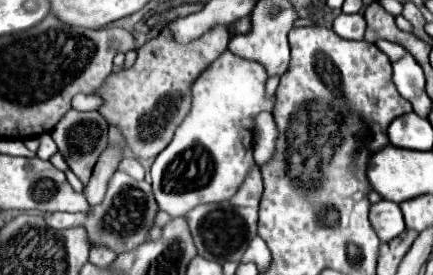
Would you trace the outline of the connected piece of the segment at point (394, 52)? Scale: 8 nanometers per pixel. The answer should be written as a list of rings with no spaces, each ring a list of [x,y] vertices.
[[[379,40],[379,42],[377,42],[377,48],[379,48],[381,52],[385,52],[391,62],[397,62],[399,58],[403,58],[403,56],[407,54],[407,50],[403,50],[403,46],[391,44],[391,42],[385,42],[385,40]]]

